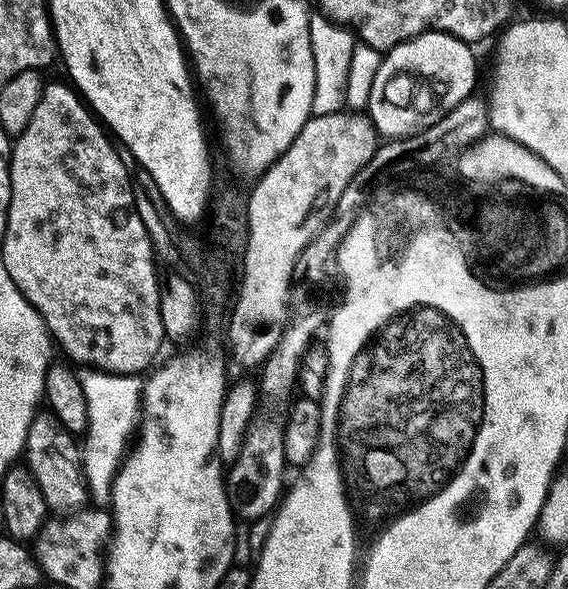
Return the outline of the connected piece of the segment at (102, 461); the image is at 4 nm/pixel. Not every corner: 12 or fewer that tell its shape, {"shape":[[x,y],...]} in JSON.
{"shape":[[82,376],[94,428],[92,496],[110,487],[136,428],[143,381]]}

